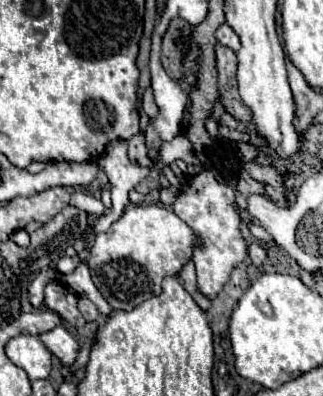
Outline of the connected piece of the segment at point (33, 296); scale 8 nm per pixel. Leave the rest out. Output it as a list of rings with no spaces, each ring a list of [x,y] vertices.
[[[52,269],[40,271],[36,277],[32,277],[28,281],[28,301],[32,307],[40,309],[44,305],[44,287],[50,281],[56,281],[56,271],[52,271]]]

